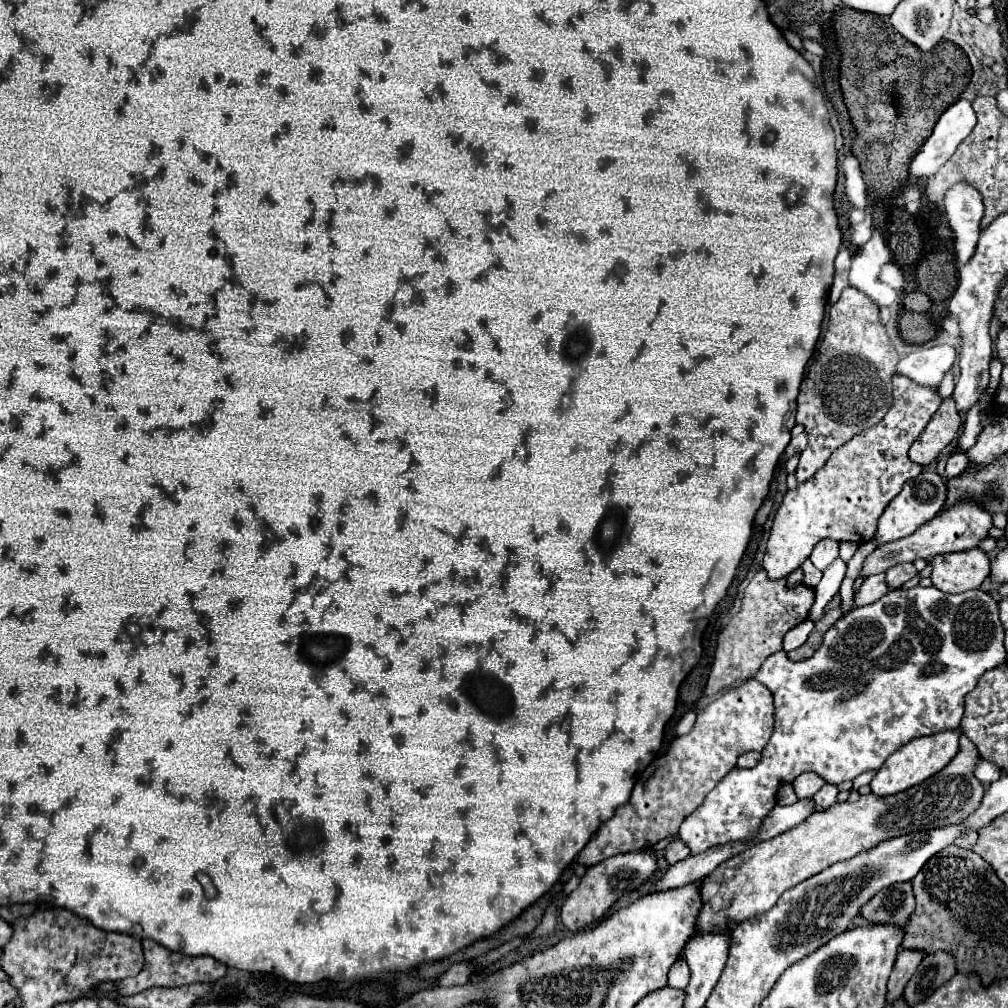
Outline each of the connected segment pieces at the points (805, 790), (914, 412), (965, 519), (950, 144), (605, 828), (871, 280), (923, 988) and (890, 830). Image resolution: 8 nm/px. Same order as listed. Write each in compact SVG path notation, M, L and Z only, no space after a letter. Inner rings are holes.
M801 773L797 779L795 779L795 793L799 799L809 799L813 797L827 781L821 779L819 775L815 773Z
M893 375L893 405L883 421L835 449L825 467L795 489L789 489L783 497L763 557L769 579L781 579L801 567L821 539L829 537L857 545L873 539L877 519L887 503L901 491L907 479L923 471L921 465L907 457L907 451L939 405L941 395L937 389L931 391L929 387L919 387L919 383L911 383L905 375Z
M961 501L953 507L949 507L947 511L939 513L935 519L927 521L925 525L919 527L919 531L915 531L909 537L903 537L899 541L893 543L885 543L881 547L877 547L863 563L863 571L861 577L869 577L875 573L883 573L887 567L895 565L895 563L903 563L903 561L915 561L919 557L923 559L931 559L935 555L941 553L955 553L955 551L965 551L965 549L975 549L979 547L979 543L983 539L989 537L989 529L993 527L993 519L989 513L985 513L979 505L975 505L973 501Z
M959 99L949 105L937 119L931 137L921 145L909 163L909 181L917 181L933 175L957 149L957 145L975 127L975 111L967 99Z
M741 683L711 701L697 715L691 733L677 737L669 745L667 753L655 759L655 769L651 763L639 775L627 805L619 807L615 815L599 827L593 839L579 853L577 863L589 867L607 857L645 849L667 835L675 835L681 821L691 815L703 803L707 793L735 767L739 755L747 751L763 751L765 743L769 743L773 735L773 723L773 697L763 683Z
M867 241L853 257L853 265L849 273L849 285L869 295L879 307L889 307L899 297L895 289L891 289L887 283L879 279L881 265L887 263L889 259L891 259L891 251L885 243L873 245Z
M937 951L931 955L925 955L921 967L915 971L915 975L909 979L905 987L905 999L909 1007L915 1003L927 999L937 987L941 987L945 981L953 977L955 971L955 959L947 955L947 951Z
M963 735L959 753L943 771L939 771L939 775L933 775L931 779L925 779L903 793L895 793L889 799L869 793L857 803L835 803L827 811L815 811L813 817L807 817L793 829L753 845L729 861L723 861L703 879L703 913L699 915L697 931L713 931L715 925L721 929L731 921L739 923L761 915L771 909L771 905L777 903L777 899L789 887L799 885L829 865L847 861L861 851L879 845L881 841L963 821L967 817L967 809L977 809L985 793L983 783L973 773L979 761L981 755L977 747Z

